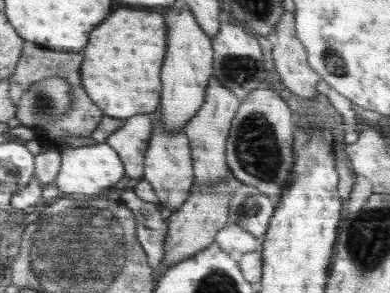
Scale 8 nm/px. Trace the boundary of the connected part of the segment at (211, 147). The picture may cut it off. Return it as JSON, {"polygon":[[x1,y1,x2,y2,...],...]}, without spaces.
{"polygon":[[212,75,206,87,203,105,184,125,183,129,193,149,194,180,198,186,215,185,232,177,226,160,226,141,239,104,237,96]]}

